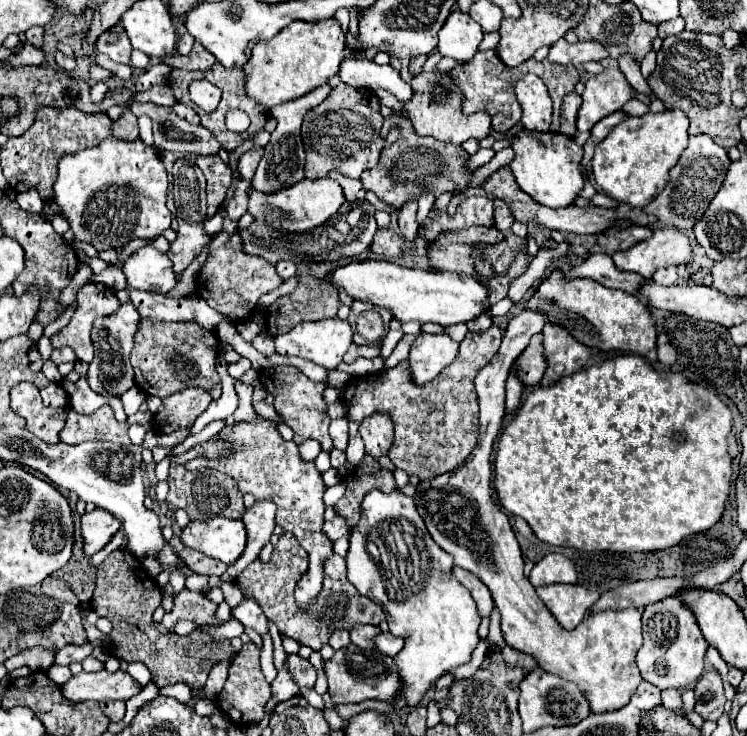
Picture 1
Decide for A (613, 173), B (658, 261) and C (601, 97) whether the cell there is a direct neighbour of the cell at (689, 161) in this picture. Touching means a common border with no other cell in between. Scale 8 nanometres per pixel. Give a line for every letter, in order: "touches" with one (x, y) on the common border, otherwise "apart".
A: touches (668, 173)
B: touches (672, 227)
C: apart

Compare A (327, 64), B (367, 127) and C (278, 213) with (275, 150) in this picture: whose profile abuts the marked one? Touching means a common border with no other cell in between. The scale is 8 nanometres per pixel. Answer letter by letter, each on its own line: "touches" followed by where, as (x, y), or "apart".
A: touches (297, 98)
B: touches (301, 134)
C: touches (277, 190)

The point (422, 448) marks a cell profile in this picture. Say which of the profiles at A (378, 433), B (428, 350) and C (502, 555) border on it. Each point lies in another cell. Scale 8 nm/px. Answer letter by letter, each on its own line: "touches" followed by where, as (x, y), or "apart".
A: touches (392, 425)
B: touches (437, 376)
C: touches (478, 414)

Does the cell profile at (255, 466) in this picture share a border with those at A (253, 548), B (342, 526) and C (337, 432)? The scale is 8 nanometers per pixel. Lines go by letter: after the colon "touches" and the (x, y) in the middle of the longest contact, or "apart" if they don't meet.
A: touches (275, 505)
B: touches (325, 532)
C: apart

